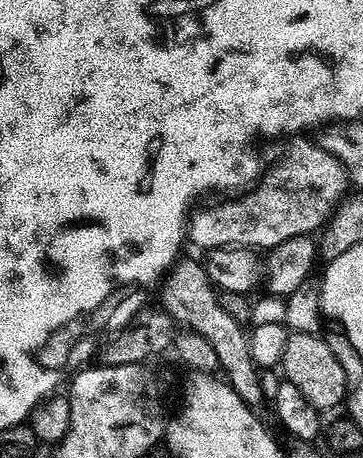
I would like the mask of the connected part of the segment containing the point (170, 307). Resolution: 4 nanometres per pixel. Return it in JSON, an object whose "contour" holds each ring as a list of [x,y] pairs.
{"contour":[[[184,258],[178,259],[164,277],[160,305],[176,323],[207,338],[217,354],[220,369],[226,372],[224,375],[228,385],[234,388],[244,403],[257,406],[257,403],[264,401],[264,396],[259,382],[260,371],[249,351],[248,335],[242,323],[229,316],[219,305],[218,291],[209,280],[206,265],[202,261]]]}

